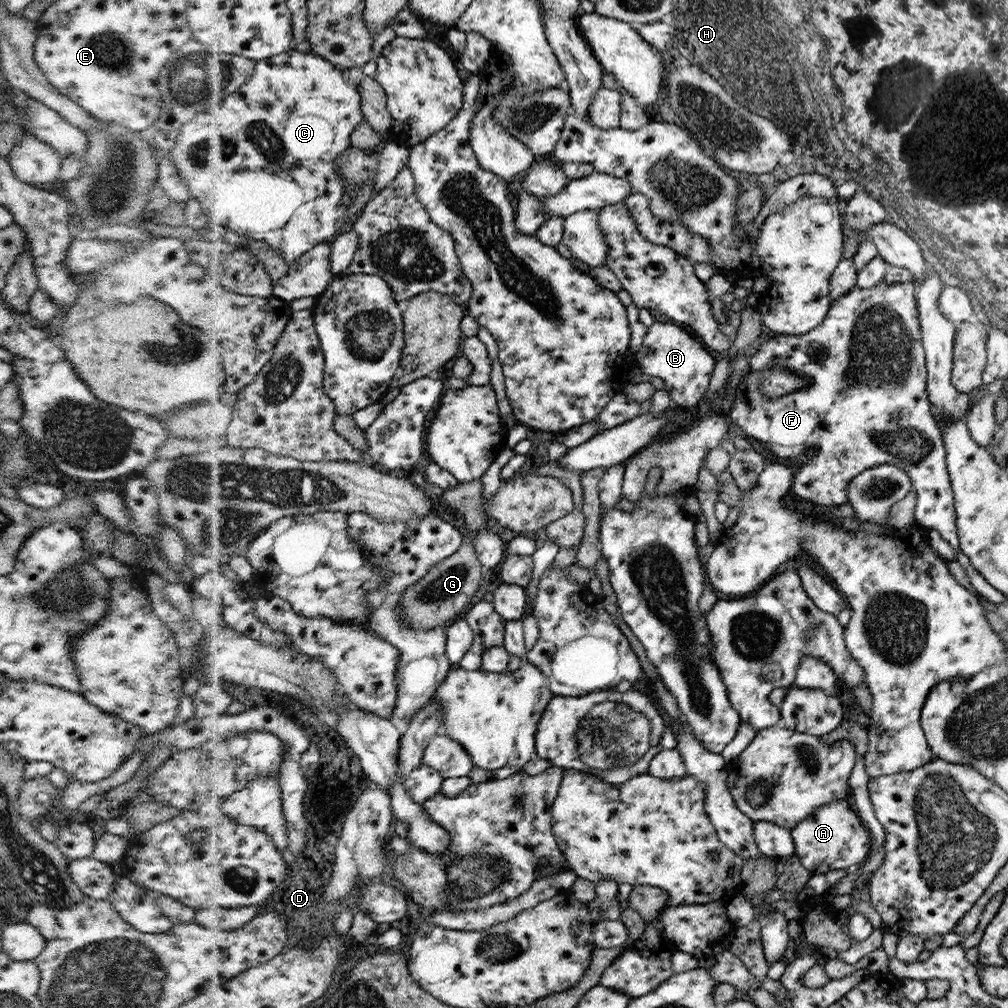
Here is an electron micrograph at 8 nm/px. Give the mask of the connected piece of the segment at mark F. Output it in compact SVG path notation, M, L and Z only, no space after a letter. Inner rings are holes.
M884 280L873 287L865 289L854 285L848 292L841 294L837 298L822 324L818 325L816 329L812 329L809 333L800 336L777 333L766 334L765 339L760 341L752 351L746 380L739 384L728 414L730 415L730 420L733 420L744 432L747 432L748 436L752 436L769 453L772 452L778 458L799 464L799 471L796 472L793 479L793 492L802 498L803 502L808 502L808 505L812 504L813 507L829 508L832 505L846 504L849 498L848 488L850 481L863 470L873 469L881 464L898 466L908 474L912 482L912 488L917 494L915 522L927 530L935 528L941 534L941 537L952 546L952 549L959 552L960 536L957 534L956 496L953 494L952 479L949 477L948 454L946 453L943 434L932 413L932 401L928 393L928 368L925 366L925 347L922 342L921 311L918 310L918 287L912 281L888 284ZM777 365L783 366L785 370L795 372L798 377L806 379L809 384L781 397L767 397L759 391L759 382L762 381L764 373L771 366Z

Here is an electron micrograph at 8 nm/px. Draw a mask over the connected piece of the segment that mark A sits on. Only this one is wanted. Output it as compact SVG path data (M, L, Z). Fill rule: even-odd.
M847 799L832 801L810 813L808 818L793 828L792 836L796 844L796 856L813 874L824 874L829 870L842 870L842 868L849 870L858 866L870 852L869 829L862 826Z

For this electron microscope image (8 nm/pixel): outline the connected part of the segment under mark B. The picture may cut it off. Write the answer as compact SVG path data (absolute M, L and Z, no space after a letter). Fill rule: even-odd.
M655 321L648 326L642 346L633 359L642 373L664 380L670 393L671 405L678 409L695 410L698 402L709 389L710 376L714 370L712 354L700 340L694 340L688 332L678 328L678 324L660 324Z

